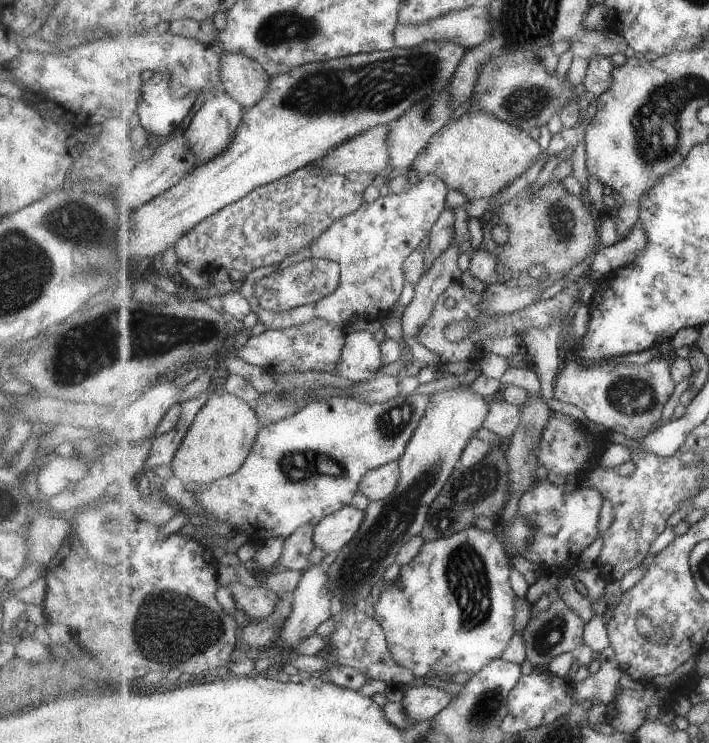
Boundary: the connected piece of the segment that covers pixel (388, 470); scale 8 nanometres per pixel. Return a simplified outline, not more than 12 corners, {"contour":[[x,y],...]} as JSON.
{"contour":[[399,462],[370,471],[360,492],[369,501],[395,494]]}

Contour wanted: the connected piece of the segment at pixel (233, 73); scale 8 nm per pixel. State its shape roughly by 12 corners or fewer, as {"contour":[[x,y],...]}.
{"contour":[[221,54],[226,92],[251,109],[268,92],[272,76],[259,62]]}

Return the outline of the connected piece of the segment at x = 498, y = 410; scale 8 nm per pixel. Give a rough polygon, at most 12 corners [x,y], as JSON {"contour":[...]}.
{"contour":[[498,394],[489,398],[483,427],[499,438],[521,428],[520,408]]}

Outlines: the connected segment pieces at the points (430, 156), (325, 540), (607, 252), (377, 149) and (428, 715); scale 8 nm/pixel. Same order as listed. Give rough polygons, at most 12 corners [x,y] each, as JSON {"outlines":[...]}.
{"outlines":[[[471,111],[411,169],[468,200],[523,176],[542,151],[525,130]],[[353,506],[314,528],[316,548],[338,554],[360,532],[366,512]],[[639,220],[627,239],[599,247],[589,275],[599,281],[632,264],[648,236]],[[378,125],[313,163],[333,173],[385,174],[389,125]],[[423,685],[405,690],[401,704],[416,721],[431,721],[453,694]]]}

